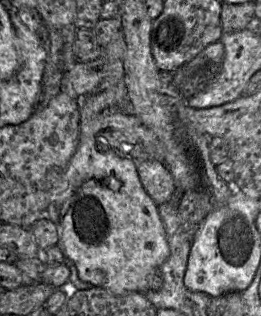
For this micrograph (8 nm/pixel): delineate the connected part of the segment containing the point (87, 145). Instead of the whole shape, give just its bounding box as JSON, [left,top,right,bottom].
[55,95,170,295]

